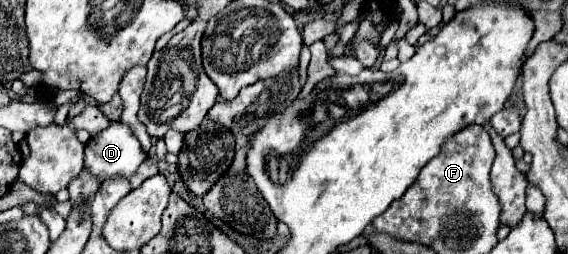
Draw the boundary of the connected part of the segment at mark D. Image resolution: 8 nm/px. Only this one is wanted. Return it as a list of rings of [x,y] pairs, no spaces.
[[[112,121],[108,125],[108,129],[96,133],[94,137],[88,139],[86,143],[86,155],[84,155],[84,169],[98,179],[98,183],[104,183],[112,177],[126,177],[130,179],[136,169],[140,167],[140,163],[144,163],[148,157],[148,153],[142,149],[140,141],[134,139],[132,129],[128,125],[124,125],[122,121]]]

